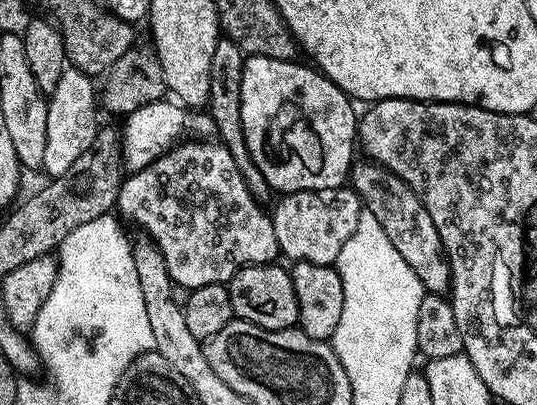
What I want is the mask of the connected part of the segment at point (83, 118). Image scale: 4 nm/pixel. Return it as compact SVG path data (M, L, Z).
M65 67L58 79L58 87L54 87L54 91L47 98L46 151L42 155L42 169L49 173L49 178L66 175L66 171L70 170L78 157L94 142L98 130L98 89L96 85L92 85L93 78L77 69Z

